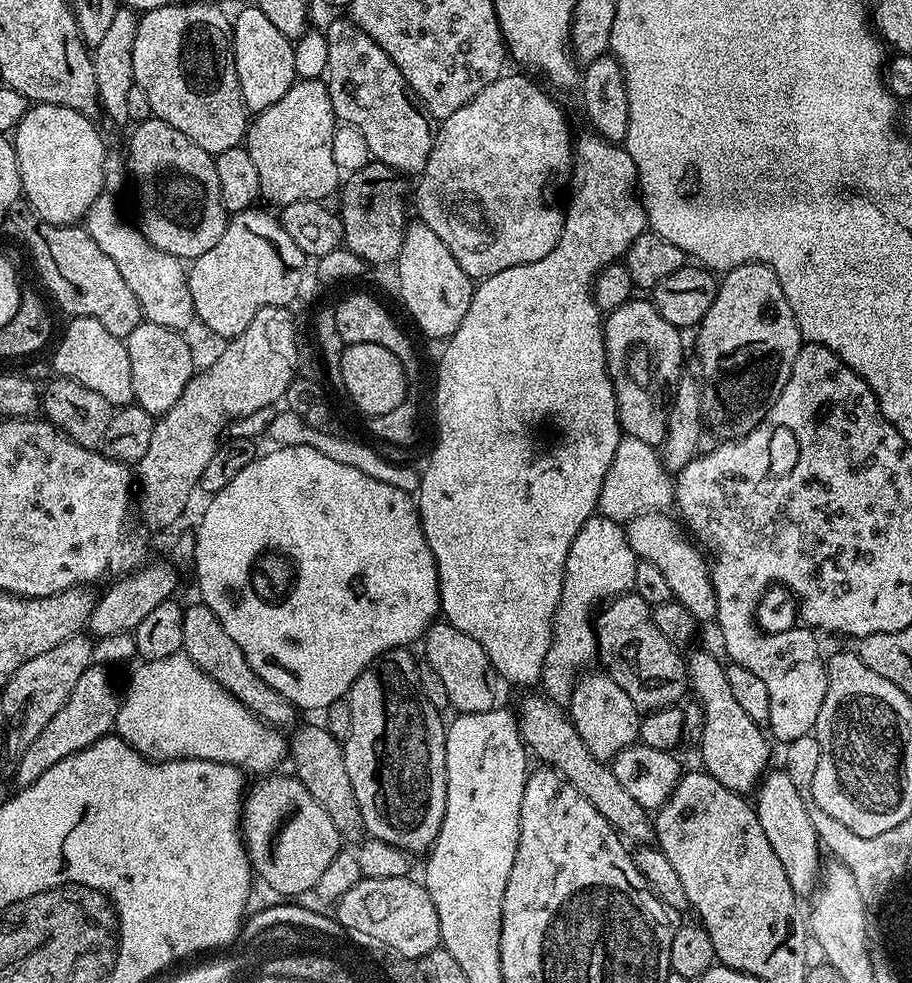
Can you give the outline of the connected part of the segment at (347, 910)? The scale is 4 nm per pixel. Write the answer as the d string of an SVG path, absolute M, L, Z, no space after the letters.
M408 876L378 878L370 880L361 878L352 890L346 890L342 898L334 905L334 919L340 924L345 933L353 932L353 937L361 941L373 940L392 952L397 952L401 961L417 961L421 956L430 954L430 950L441 947L440 923L438 922L438 910L434 910L434 902L430 894L424 888L419 879L412 880Z

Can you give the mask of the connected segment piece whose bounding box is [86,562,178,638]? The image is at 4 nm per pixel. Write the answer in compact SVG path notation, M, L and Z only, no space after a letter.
M168 562L163 564L145 563L131 574L121 575L111 581L112 585L97 599L94 610L90 614L86 625L87 631L93 637L99 638L106 635L122 634L123 632L135 633L138 622L162 606L162 602L173 599L178 573Z

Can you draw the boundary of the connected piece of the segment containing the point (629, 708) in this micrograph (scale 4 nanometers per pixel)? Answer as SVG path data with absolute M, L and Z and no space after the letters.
M606 674L588 675L581 675L577 679L566 711L572 725L578 730L578 738L582 738L586 750L590 750L594 758L610 762L623 748L628 748L639 741L642 716L634 702L630 702L630 694L626 694L626 690L622 690L622 686L614 682L614 678Z

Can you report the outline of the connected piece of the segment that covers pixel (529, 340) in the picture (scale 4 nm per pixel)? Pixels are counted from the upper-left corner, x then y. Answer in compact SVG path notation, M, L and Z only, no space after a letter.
M588 130L585 136L577 135L574 140L574 159L572 162L572 174L570 177L570 192L572 188L572 197L567 197L566 207L564 208L564 229L558 238L558 242L554 246L554 250L550 250L550 254L546 254L546 258L538 258L538 262L526 262L518 266L510 266L510 270L502 270L499 274L487 276L484 280L479 281L475 285L472 301L470 302L470 310L466 310L466 318L462 318L462 326L458 326L455 334L448 337L443 345L444 353L440 356L440 369L436 372L436 449L432 452L432 457L428 460L428 465L422 468L420 477L420 486L418 489L418 507L420 509L420 525L424 531L426 542L430 546L430 550L436 559L436 573L440 579L440 612L443 619L447 623L453 624L458 630L462 630L462 634L470 634L470 638L474 638L474 642L478 642L478 646L482 646L482 650L486 650L486 654L490 658L490 662L494 666L497 677L501 681L509 680L512 684L532 684L541 679L542 669L546 662L546 654L552 645L552 633L554 631L554 621L556 619L556 608L560 604L560 595L562 594L562 586L564 585L564 567L566 566L566 558L570 554L570 546L574 542L574 538L578 534L578 530L582 530L582 526L597 511L596 503L600 497L602 490L602 482L606 478L606 474L610 470L610 466L616 457L618 450L618 442L622 435L620 426L620 413L616 410L616 391L612 385L612 379L608 376L608 355L606 354L606 346L604 345L604 325L602 323L602 313L600 307L596 304L594 295L594 285L596 283L596 275L598 275L609 264L617 263L627 252L634 238L638 238L646 230L646 217L644 215L644 206L638 195L638 177L636 167L634 166L634 158L630 158L630 154L619 144L612 144L609 140L605 140L603 136L595 131Z

